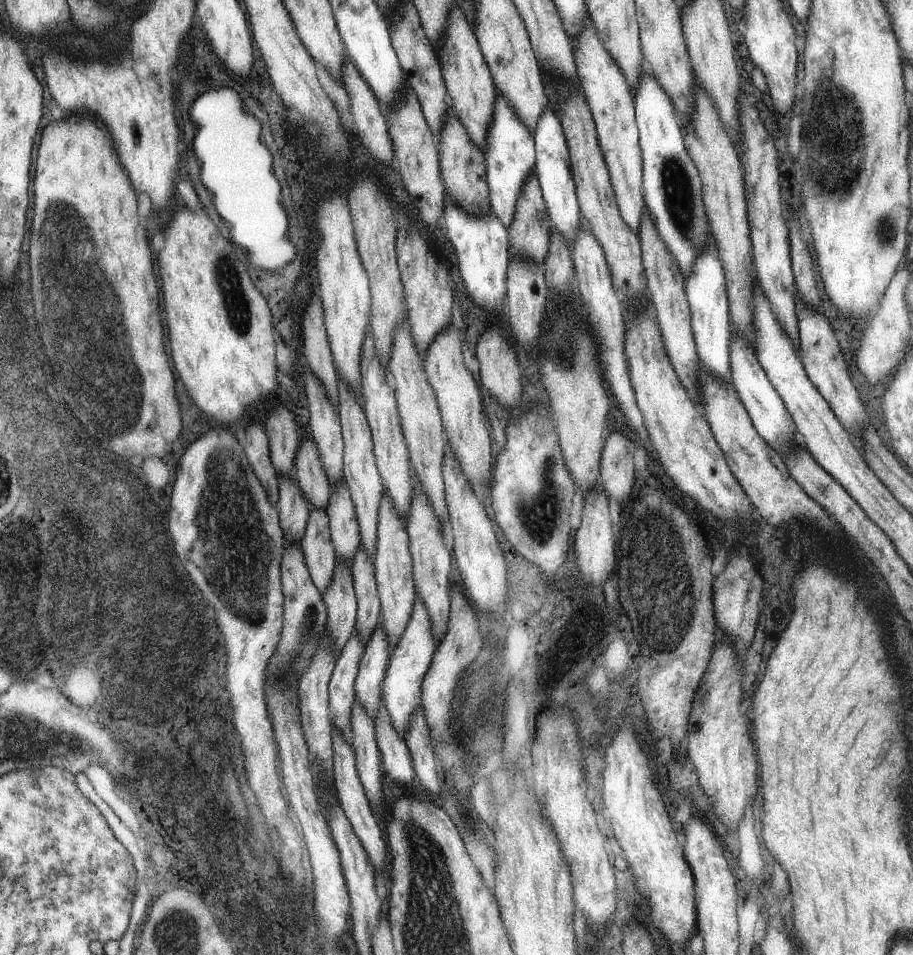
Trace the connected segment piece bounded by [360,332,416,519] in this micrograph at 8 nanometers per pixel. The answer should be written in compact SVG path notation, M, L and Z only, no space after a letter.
M372 332L365 336L364 353L361 358L362 406L368 416L369 426L372 428L374 451L377 456L377 466L384 479L385 492L401 512L402 518L408 519L412 508L413 493L416 492L416 478L412 473L412 458L409 454L409 444L402 427L397 390L392 386L391 375L383 365L378 355L376 342Z

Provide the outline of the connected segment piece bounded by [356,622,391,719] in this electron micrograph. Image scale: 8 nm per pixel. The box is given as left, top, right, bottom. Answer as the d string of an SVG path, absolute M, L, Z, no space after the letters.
M378 622L362 653L356 680L357 702L360 702L364 712L372 719L376 718L380 700L383 699L381 686L384 682L390 653L390 642L386 640L386 634Z

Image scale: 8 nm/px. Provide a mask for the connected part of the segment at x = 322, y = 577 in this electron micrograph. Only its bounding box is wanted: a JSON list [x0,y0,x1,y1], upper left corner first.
[301,508,338,592]

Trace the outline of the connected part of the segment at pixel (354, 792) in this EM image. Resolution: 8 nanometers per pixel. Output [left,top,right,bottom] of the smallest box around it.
[332,726,386,872]

